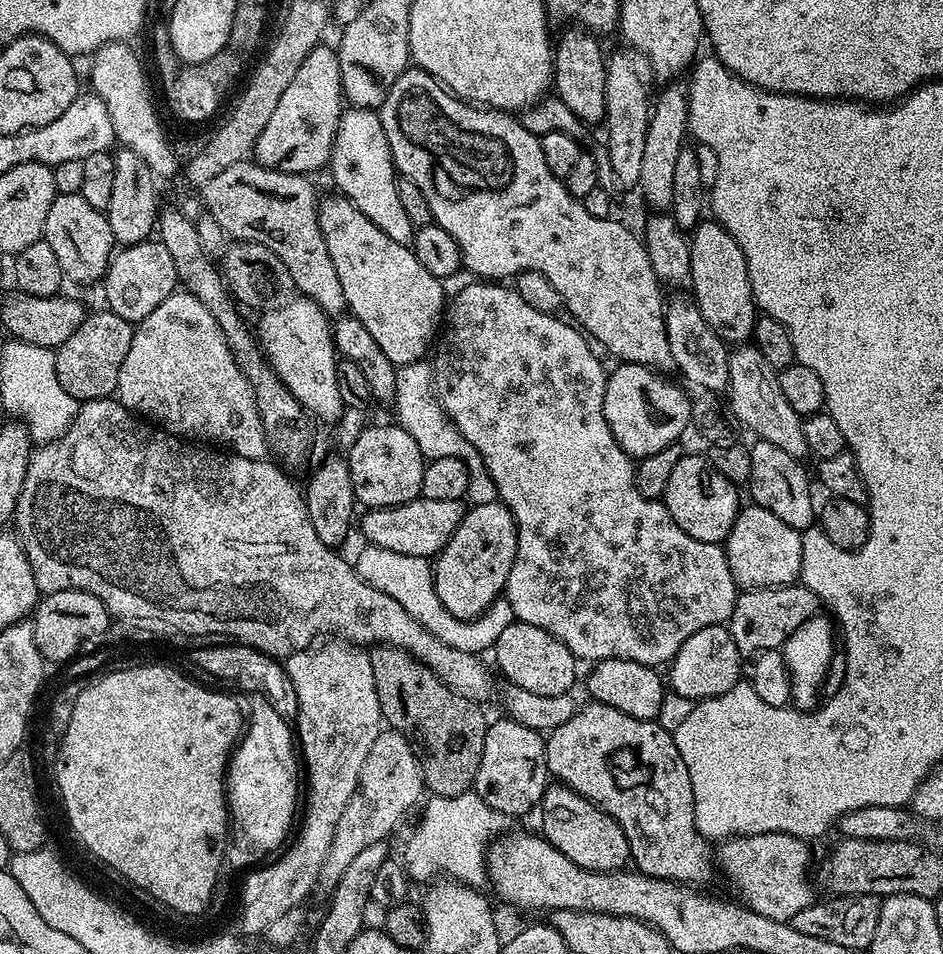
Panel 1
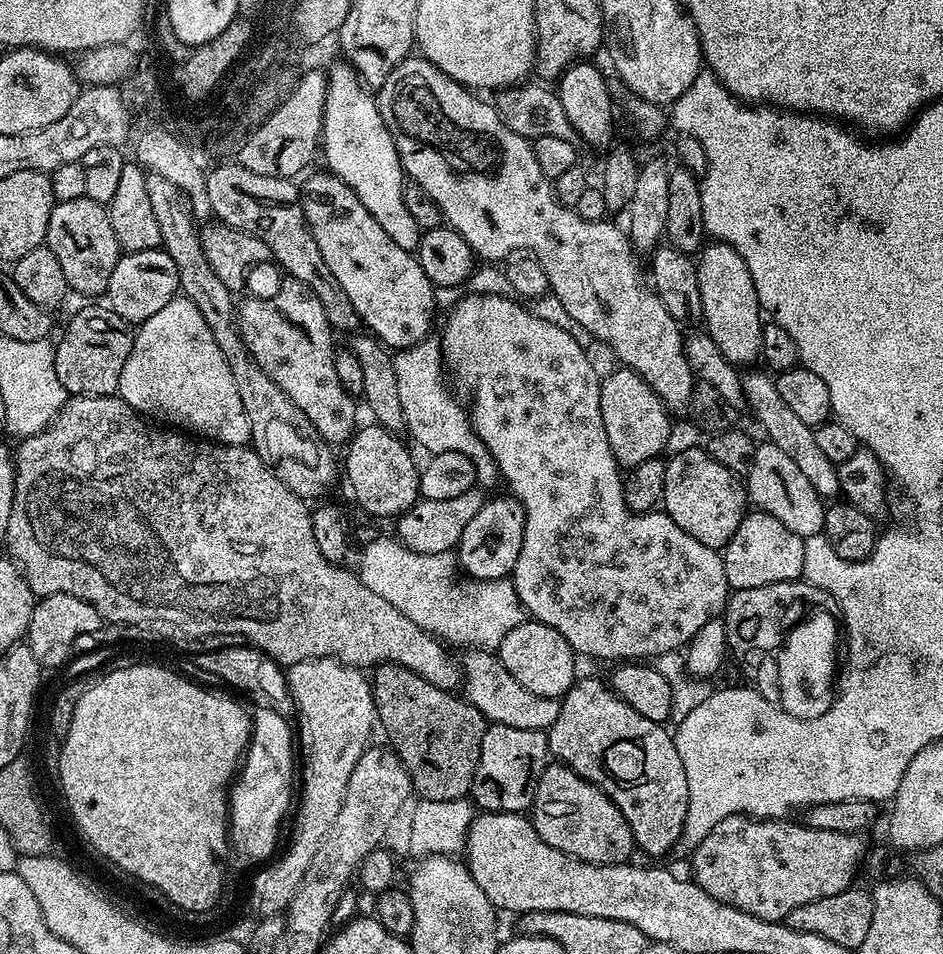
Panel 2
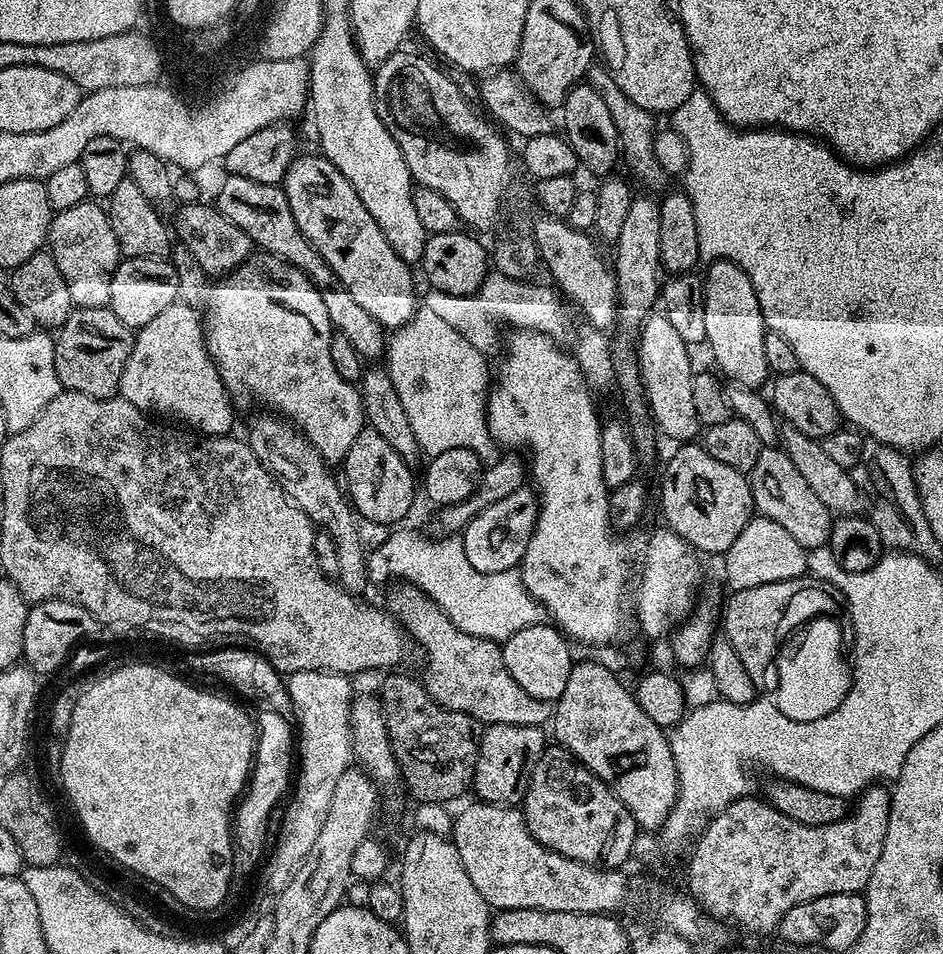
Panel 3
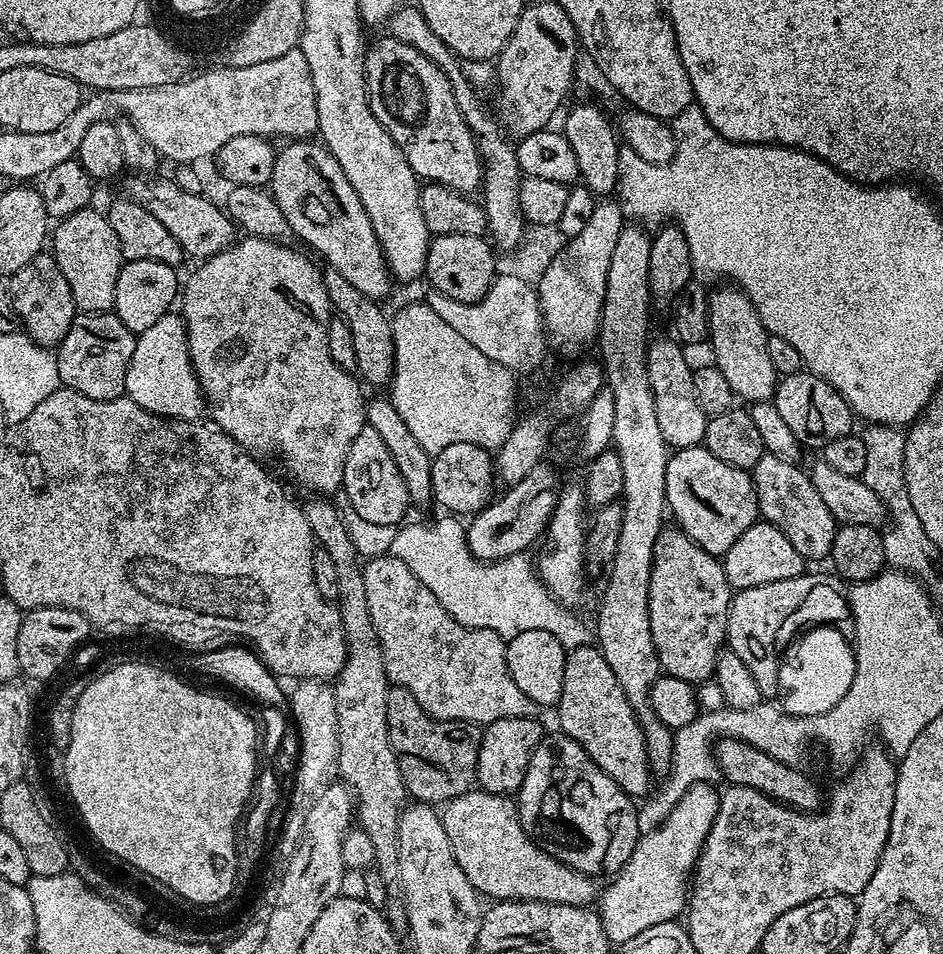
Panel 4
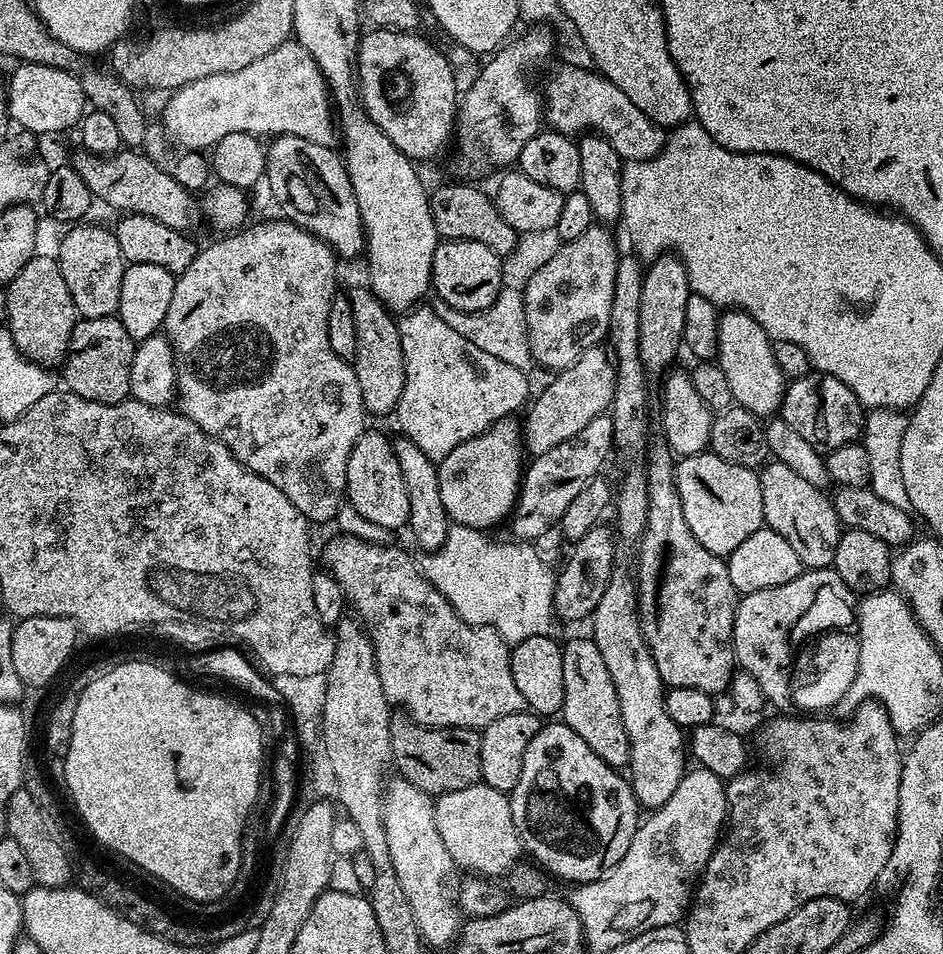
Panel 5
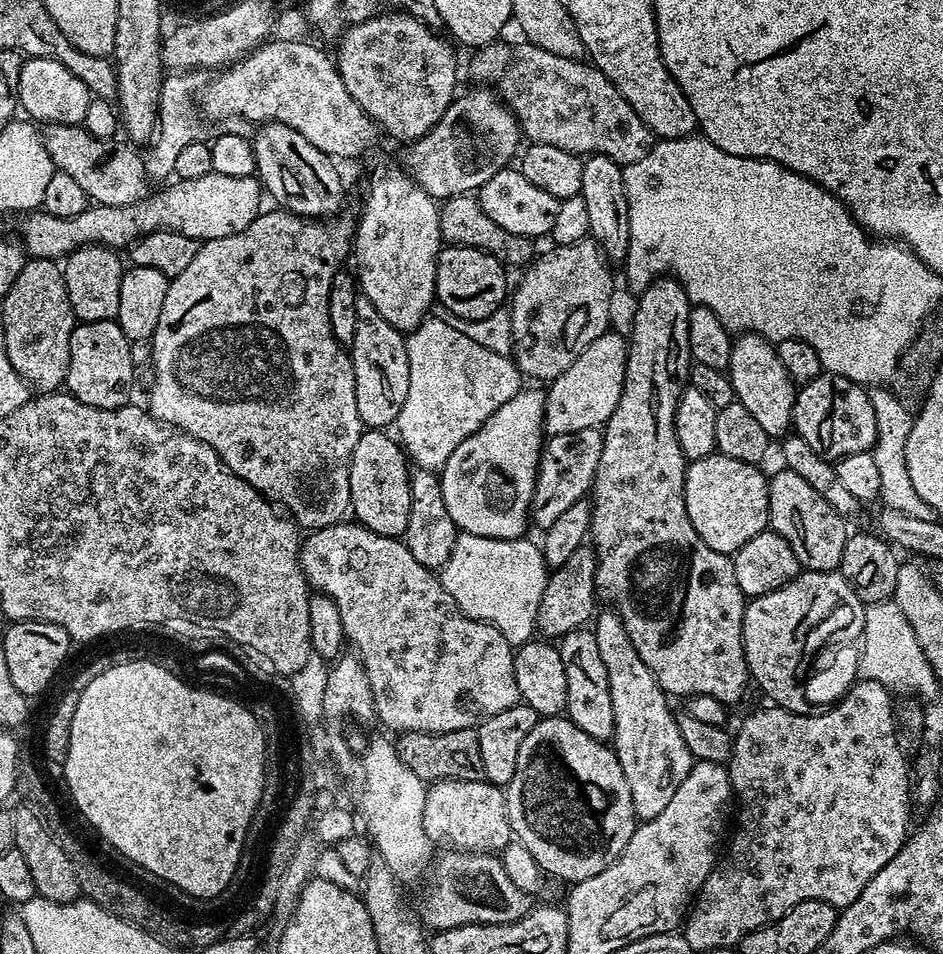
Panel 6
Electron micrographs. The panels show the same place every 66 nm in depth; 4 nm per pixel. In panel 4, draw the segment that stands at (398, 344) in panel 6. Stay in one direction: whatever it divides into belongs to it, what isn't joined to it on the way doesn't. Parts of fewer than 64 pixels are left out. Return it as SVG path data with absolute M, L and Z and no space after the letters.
M328 270L323 273L323 278L329 305L343 316L354 334L354 351L358 358L356 372L359 379L365 385L373 384L376 388L383 384L384 387L391 385L394 374L394 338L389 313L384 313L377 301L362 294L362 290L357 290L351 282L346 282L342 274Z

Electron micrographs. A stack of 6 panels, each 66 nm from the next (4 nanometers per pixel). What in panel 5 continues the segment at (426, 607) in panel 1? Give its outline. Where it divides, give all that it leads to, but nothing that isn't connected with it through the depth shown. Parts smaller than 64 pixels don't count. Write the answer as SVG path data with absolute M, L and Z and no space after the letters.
M452 524L446 534L446 542L436 552L427 553L422 560L424 577L446 597L450 606L468 624L485 624L495 628L510 646L522 642L531 636L555 637L557 617L553 613L555 606L555 584L557 577L544 565L542 557L536 553L537 545L532 542L511 542L499 544L496 540L487 540L485 533L478 528L467 528L465 524Z

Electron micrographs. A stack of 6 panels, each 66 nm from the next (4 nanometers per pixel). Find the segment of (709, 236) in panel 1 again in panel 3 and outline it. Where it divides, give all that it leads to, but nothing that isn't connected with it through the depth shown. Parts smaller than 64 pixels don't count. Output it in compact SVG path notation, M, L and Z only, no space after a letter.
M713 260L707 265L708 276L703 277L706 298L706 348L716 359L715 367L733 384L759 389L770 373L766 366L764 343L766 342L762 310L758 306L758 294L746 274L732 260Z

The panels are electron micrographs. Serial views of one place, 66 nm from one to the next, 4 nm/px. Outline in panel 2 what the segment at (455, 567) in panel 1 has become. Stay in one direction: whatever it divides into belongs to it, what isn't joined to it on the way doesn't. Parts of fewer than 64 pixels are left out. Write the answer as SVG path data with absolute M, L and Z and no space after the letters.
M503 494L497 500L489 499L466 522L458 545L458 564L465 577L473 580L503 580L511 577L522 550L524 533L524 507L511 495Z

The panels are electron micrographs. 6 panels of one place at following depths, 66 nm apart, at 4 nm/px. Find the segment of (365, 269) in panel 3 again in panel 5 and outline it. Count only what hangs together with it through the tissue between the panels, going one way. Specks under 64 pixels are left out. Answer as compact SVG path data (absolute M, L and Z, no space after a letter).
M277 136L266 151L266 185L284 211L283 219L329 244L341 261L352 260L359 252L361 255L366 248L364 223L341 153L335 147L318 146L318 142L306 142L306 138L297 136Z

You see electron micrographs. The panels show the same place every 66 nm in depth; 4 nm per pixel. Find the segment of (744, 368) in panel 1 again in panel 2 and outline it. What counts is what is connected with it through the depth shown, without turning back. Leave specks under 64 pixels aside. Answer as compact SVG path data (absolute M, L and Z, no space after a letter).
M761 370L761 372L752 372L749 376L745 375L742 381L744 384L744 403L747 411L752 411L753 418L760 423L761 430L768 435L765 436L767 443L778 446L778 450L782 450L798 465L798 470L802 470L802 474L809 480L810 486L814 486L814 490L820 497L839 497L841 490L837 465L832 464L830 458L826 458L826 454L822 454L818 442L814 442L813 428L806 426L806 422L800 421L791 412L790 406L786 406L782 394L778 394L775 379L767 371Z

